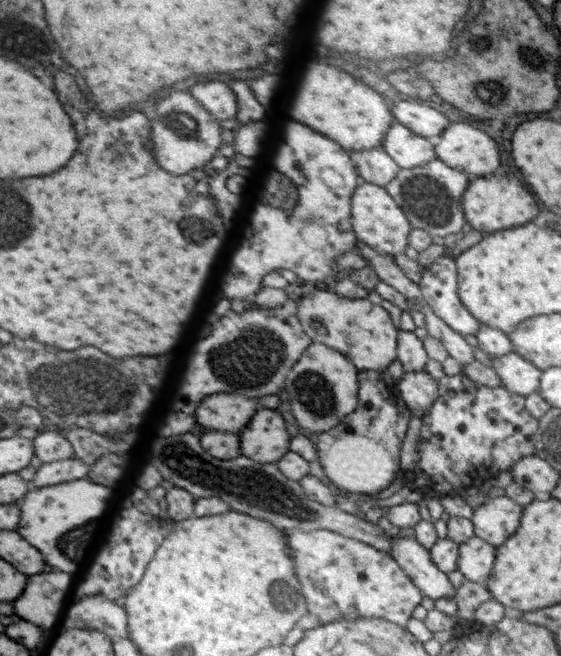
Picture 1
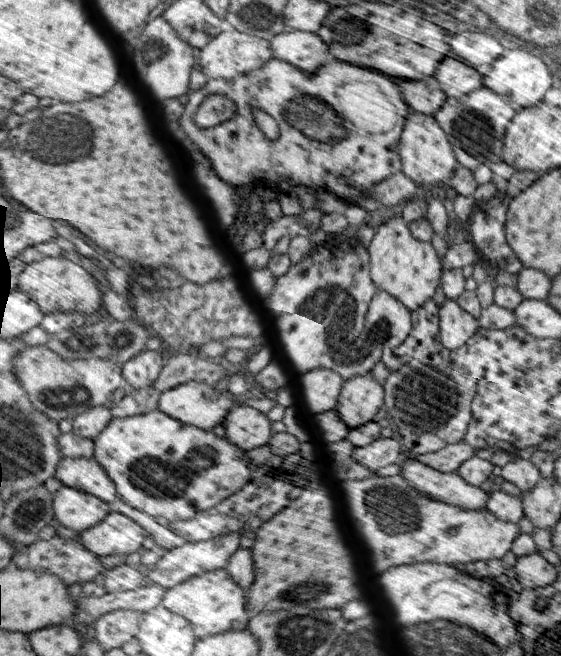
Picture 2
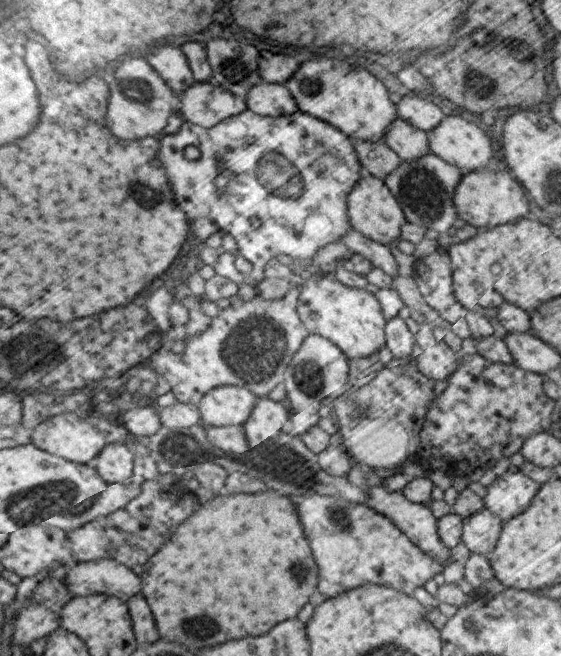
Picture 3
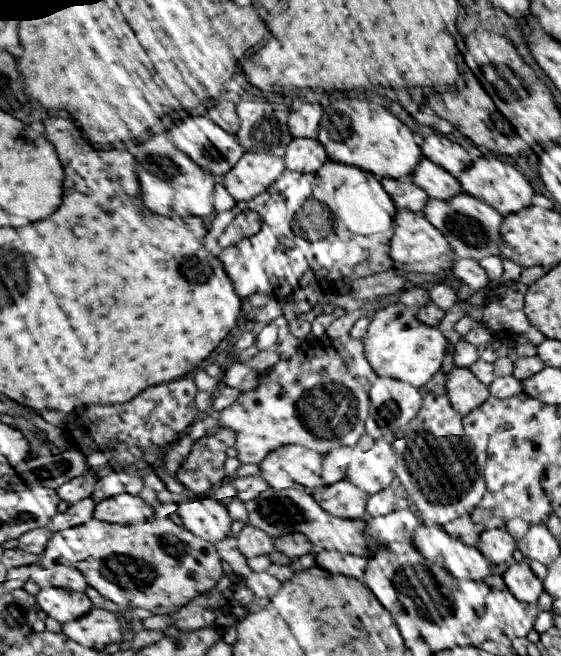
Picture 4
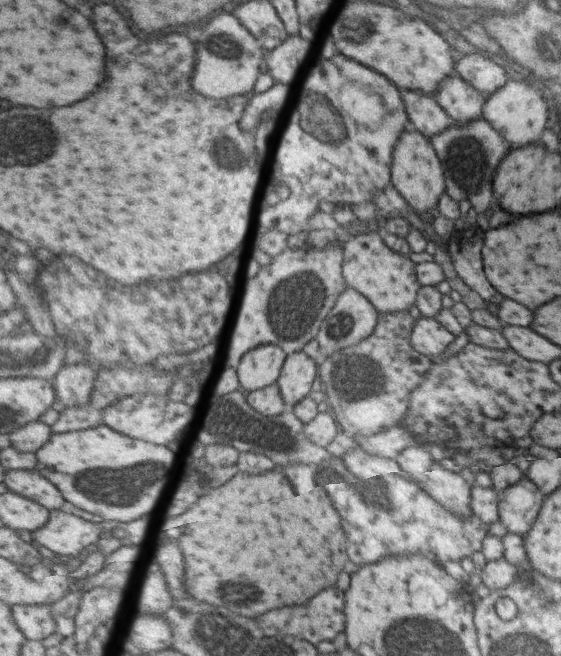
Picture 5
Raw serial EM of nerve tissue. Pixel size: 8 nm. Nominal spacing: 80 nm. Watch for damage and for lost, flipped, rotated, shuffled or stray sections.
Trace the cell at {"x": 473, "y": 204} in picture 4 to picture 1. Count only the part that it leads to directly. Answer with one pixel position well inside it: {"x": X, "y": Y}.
{"x": 430, "y": 195}

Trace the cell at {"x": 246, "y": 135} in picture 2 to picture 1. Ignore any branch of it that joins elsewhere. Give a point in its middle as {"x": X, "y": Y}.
{"x": 289, "y": 182}

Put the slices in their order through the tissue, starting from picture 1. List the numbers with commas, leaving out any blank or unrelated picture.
1, 3, 5, 2, 4

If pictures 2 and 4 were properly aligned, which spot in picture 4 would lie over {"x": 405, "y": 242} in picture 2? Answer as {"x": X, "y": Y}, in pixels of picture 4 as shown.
{"x": 405, "y": 331}

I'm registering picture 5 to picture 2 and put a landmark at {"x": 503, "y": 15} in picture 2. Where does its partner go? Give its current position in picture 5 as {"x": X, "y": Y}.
{"x": 510, "y": 42}

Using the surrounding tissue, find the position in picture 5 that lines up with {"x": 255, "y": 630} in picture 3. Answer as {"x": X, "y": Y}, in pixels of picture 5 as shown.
{"x": 297, "y": 596}

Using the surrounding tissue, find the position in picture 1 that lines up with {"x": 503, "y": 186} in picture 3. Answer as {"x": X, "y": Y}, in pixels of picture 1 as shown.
{"x": 510, "y": 191}

